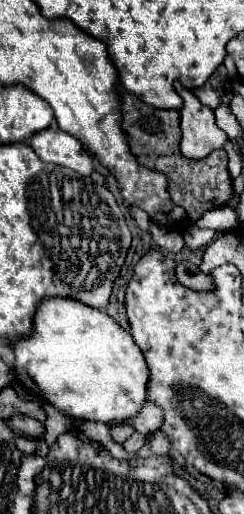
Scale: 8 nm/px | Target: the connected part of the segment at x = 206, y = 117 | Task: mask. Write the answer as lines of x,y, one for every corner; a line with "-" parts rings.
176,82
176,92
182,96
184,106
180,110
180,126
182,126
182,154
192,160
202,160
210,152
224,148
228,136
224,130
216,126
214,112
200,104
196,96

